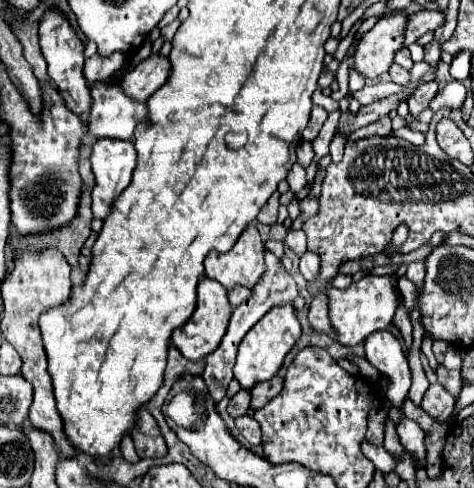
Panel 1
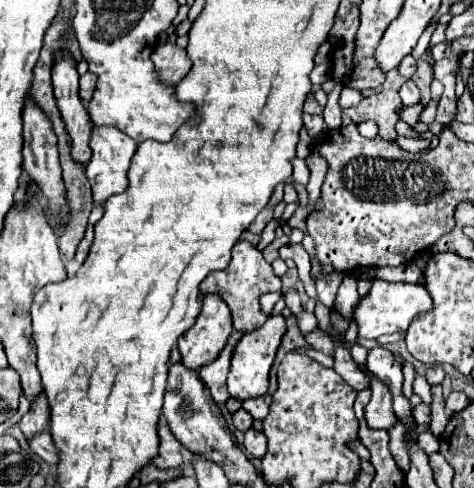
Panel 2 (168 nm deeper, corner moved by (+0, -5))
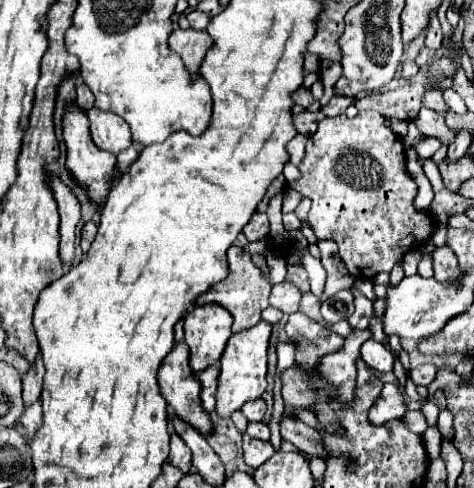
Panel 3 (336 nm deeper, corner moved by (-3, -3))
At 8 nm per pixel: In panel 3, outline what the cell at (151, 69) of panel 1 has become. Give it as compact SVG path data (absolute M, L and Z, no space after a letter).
M178 27L170 35L170 47L182 57L186 69L192 73L198 71L210 45L214 45L214 39L206 31L194 31L194 29L180 29Z

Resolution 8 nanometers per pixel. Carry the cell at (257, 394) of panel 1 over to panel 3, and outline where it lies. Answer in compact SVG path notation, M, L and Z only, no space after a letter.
M256 399L256 401L246 403L240 411L248 421L262 421L262 417L266 413L266 403L262 399Z

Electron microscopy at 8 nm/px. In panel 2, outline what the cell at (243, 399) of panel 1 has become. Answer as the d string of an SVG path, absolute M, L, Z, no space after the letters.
M239 409L233 413L233 425L239 429L239 431L247 431L253 423L253 417L245 411L245 409Z

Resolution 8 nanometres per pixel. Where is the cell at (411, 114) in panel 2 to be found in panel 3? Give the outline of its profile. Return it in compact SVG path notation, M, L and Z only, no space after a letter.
M424 107L424 109L418 113L418 117L414 119L414 123L418 125L418 129L420 129L424 135L436 137L442 145L450 145L450 143L454 141L454 137L456 137L456 133L454 133L452 129L448 129L446 123L442 121L442 115L438 115L438 113L432 111L432 109L426 109L426 107Z

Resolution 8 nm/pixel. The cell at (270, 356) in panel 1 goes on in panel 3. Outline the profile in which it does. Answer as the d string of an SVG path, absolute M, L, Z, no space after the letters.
M260 321L258 325L242 333L236 333L228 339L228 345L220 359L218 393L216 393L216 413L220 417L230 417L246 401L254 401L266 391L266 359L268 359L266 351L268 351L270 333L272 333L272 325Z

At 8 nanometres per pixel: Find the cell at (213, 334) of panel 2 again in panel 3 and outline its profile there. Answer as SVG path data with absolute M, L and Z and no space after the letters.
M202 305L202 307L194 307L186 319L184 319L184 341L190 347L190 369L194 373L204 371L210 365L218 365L222 351L232 335L230 331L232 325L232 315L220 307L220 305Z

